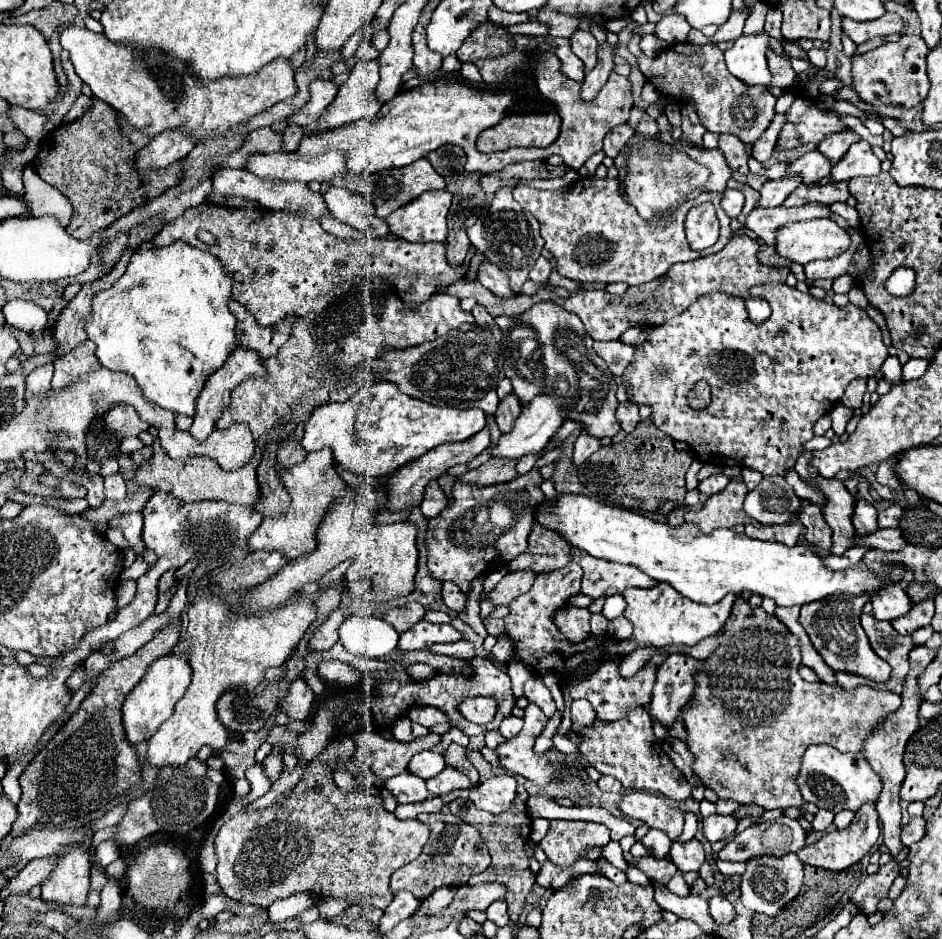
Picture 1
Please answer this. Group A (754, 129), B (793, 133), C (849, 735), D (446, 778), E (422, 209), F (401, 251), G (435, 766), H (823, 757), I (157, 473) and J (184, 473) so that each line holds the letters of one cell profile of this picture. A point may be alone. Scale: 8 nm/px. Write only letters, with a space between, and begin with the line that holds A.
A
B
C
D
E
F
G
H
I J

